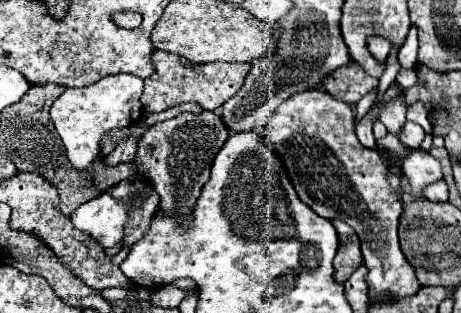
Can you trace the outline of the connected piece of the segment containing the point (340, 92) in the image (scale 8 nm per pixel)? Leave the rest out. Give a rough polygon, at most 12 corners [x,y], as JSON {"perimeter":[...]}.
{"perimeter":[[351,60],[321,86],[335,100],[357,104],[377,78]]}

